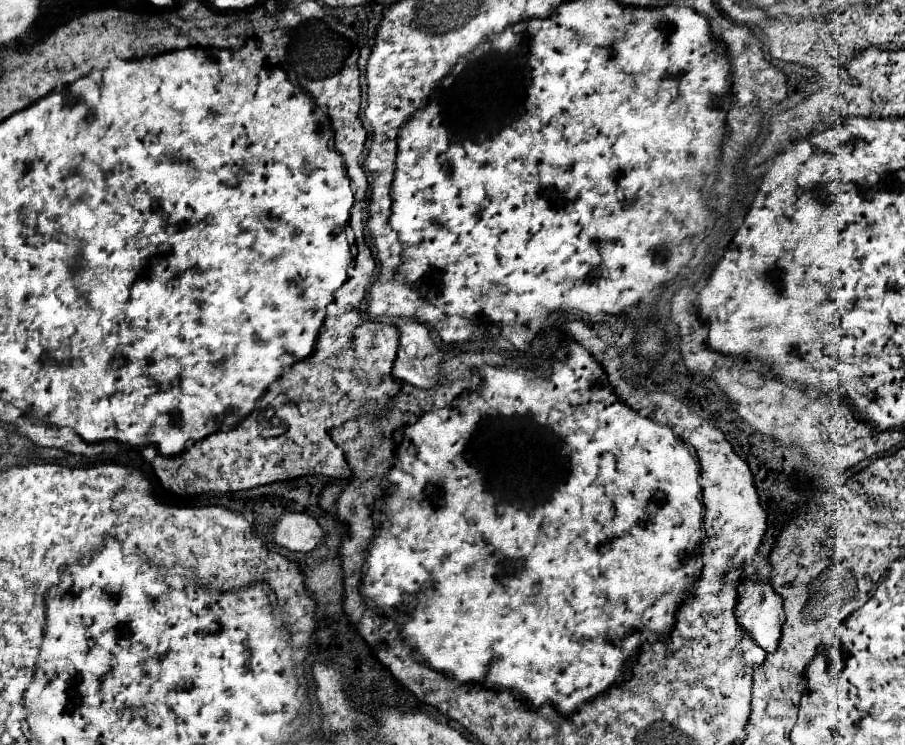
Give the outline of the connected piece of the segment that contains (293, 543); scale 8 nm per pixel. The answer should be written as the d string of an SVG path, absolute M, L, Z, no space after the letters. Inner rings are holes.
M284 513L274 521L272 539L278 547L290 551L312 551L324 537L324 531L316 523L316 519L304 513Z

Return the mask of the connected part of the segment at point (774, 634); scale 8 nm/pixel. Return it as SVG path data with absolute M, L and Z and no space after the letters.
M742 579L739 602L735 609L738 625L754 639L758 647L772 653L780 641L780 623L784 621L784 611L780 597L770 585L760 585L756 581Z

